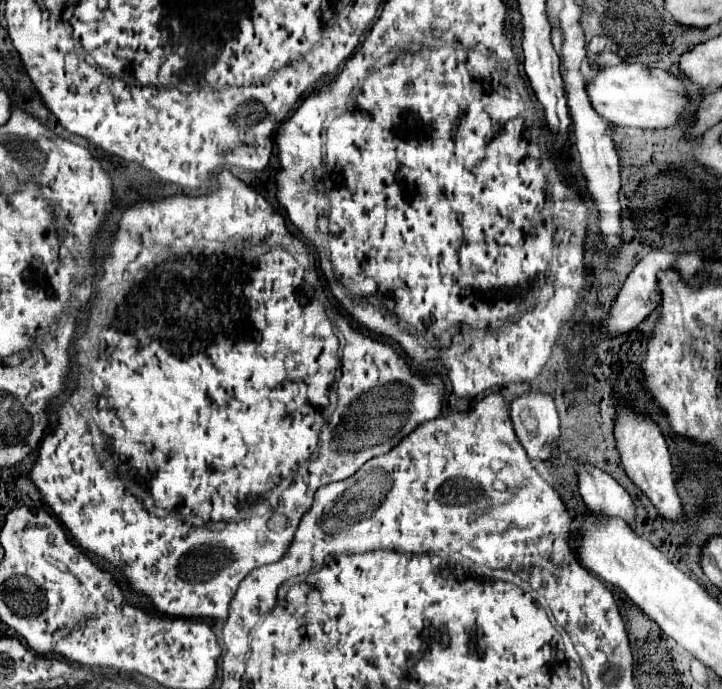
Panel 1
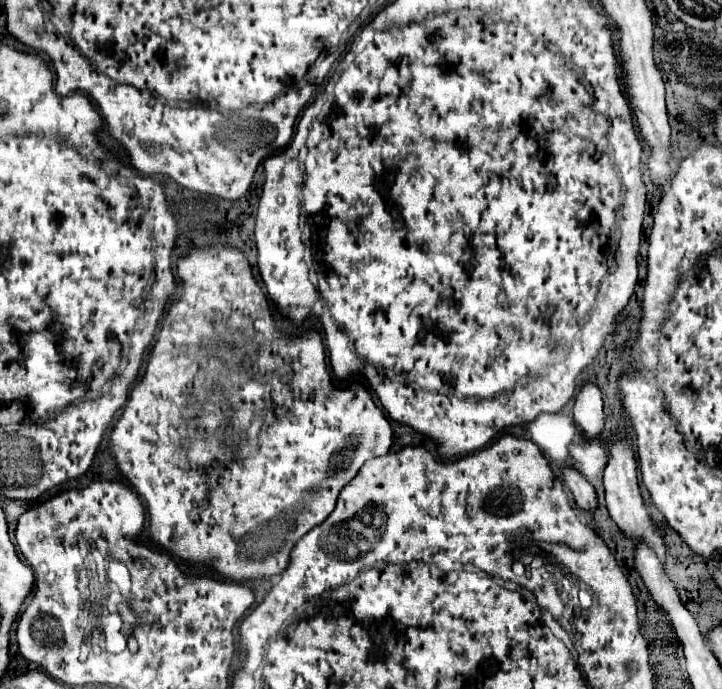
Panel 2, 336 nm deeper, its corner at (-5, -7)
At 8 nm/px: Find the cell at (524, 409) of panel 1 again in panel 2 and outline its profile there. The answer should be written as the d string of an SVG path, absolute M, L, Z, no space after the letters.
M566 466L560 470L560 480L564 486L574 494L574 500L580 508L584 510L594 510L596 508L596 494L592 484L572 466Z

